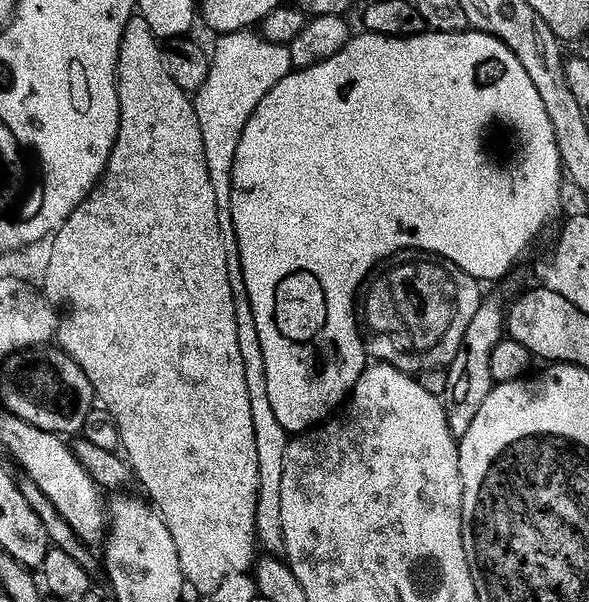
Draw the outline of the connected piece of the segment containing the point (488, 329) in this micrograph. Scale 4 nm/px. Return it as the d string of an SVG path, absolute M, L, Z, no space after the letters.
M485 295L480 301L474 318L470 318L470 326L466 326L466 334L462 334L462 346L458 354L446 366L446 390L442 397L446 422L452 435L459 438L466 434L470 422L474 422L474 414L478 414L478 406L490 394L494 383L490 374L490 350L498 346L498 342L506 336L506 304L496 296Z

